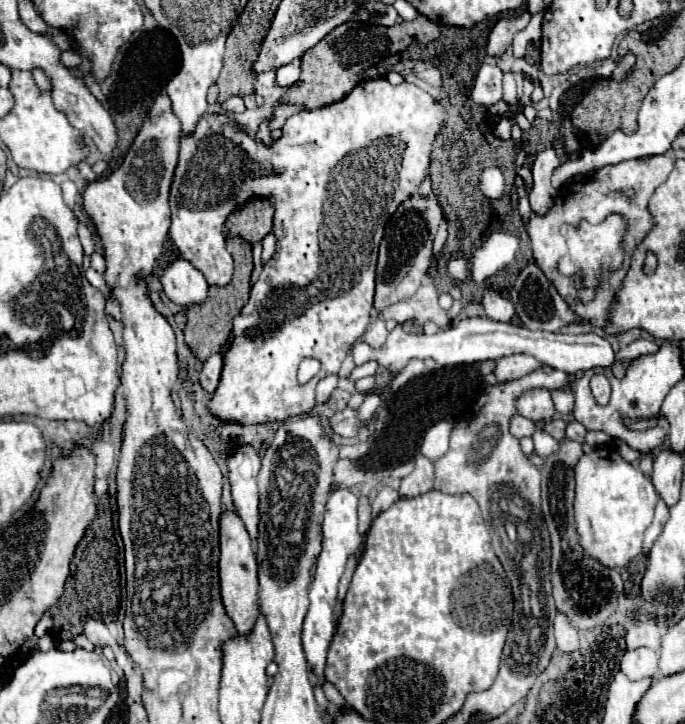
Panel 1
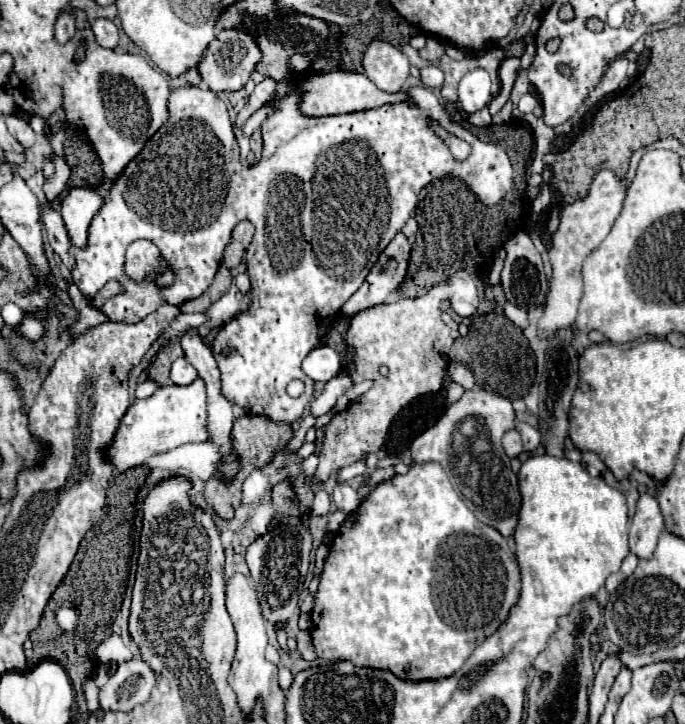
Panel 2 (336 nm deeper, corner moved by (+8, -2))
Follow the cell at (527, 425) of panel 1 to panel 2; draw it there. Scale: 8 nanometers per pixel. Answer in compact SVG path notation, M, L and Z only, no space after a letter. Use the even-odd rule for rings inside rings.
M509 430L505 436L503 436L503 448L507 452L507 456L519 456L523 452L523 444L521 444L521 436L517 430Z

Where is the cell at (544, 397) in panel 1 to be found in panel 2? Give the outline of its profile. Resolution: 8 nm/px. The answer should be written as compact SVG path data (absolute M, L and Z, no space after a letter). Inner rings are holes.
M517 422L517 430L519 430L521 438L523 438L523 448L525 450L535 450L539 446L539 432L531 424Z

